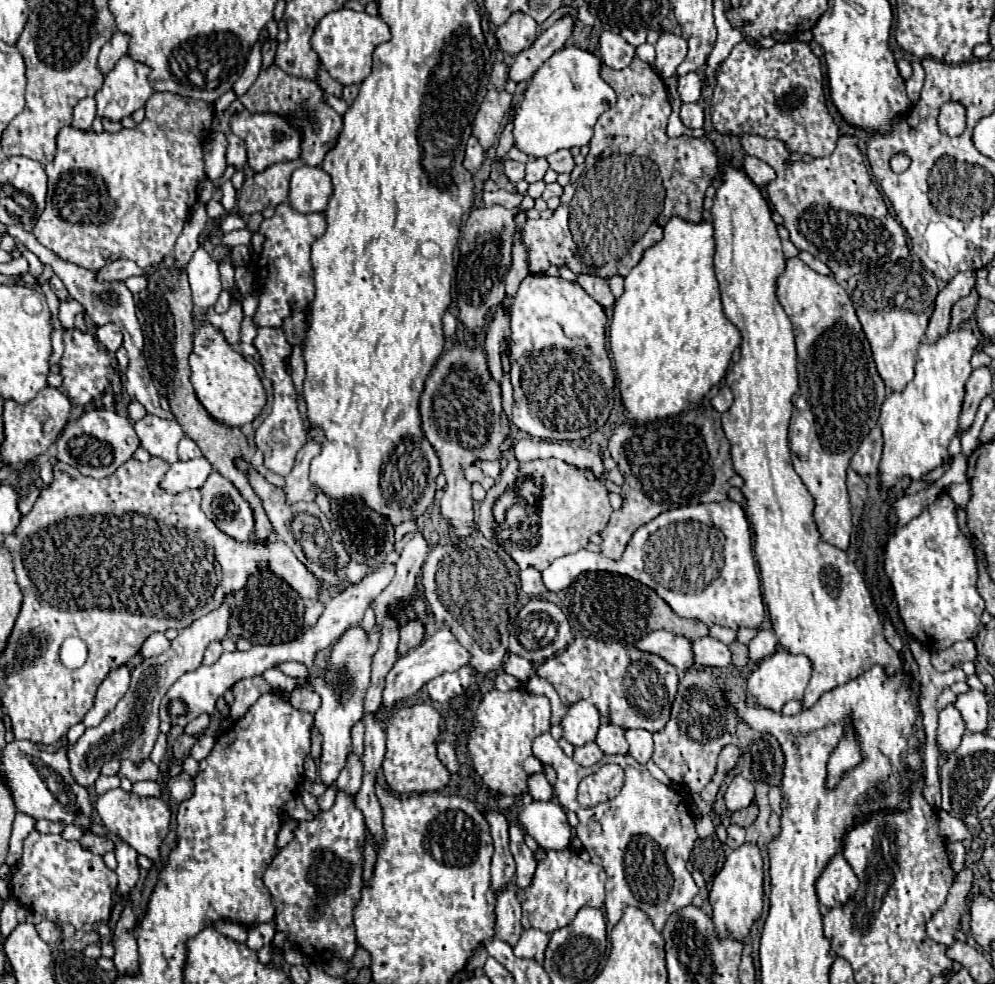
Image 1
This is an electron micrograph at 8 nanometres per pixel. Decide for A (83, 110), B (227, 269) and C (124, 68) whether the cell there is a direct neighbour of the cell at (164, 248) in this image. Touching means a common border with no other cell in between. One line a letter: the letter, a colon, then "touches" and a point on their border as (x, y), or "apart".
A: touches (80, 128)
B: apart
C: touches (148, 99)

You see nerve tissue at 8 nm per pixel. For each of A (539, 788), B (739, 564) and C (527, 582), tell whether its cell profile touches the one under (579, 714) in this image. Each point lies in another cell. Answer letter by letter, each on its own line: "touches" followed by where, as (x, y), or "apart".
A: apart
B: apart
C: apart

